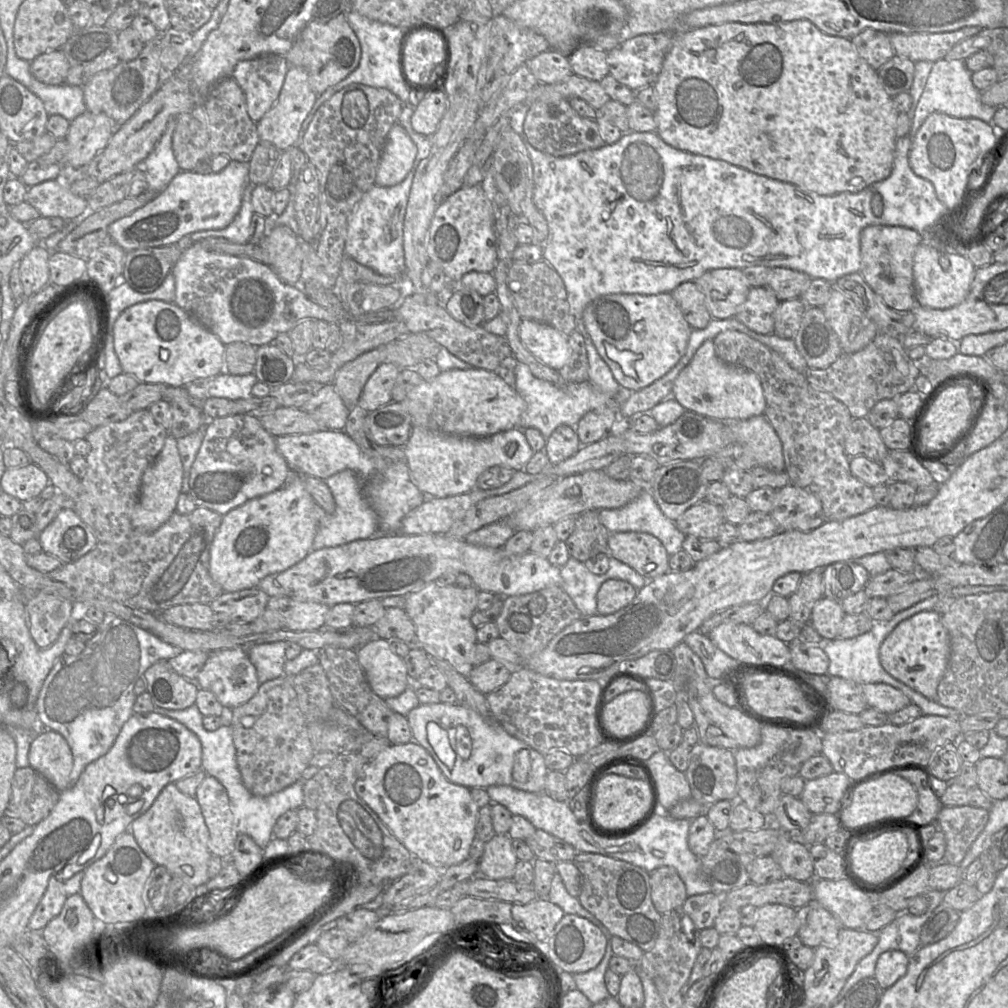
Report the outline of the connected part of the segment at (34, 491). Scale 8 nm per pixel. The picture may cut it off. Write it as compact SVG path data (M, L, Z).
M34 463L16 468L6 468L1 478L2 492L21 502L40 496L48 484L48 476Z

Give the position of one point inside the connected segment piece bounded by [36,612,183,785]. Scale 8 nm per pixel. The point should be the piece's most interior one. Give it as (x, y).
(87, 698)

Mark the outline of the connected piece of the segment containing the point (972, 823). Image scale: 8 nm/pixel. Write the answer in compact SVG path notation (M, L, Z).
M969 805L942 807L935 821L945 836L943 861L960 865L967 851L983 831L989 819L989 810Z

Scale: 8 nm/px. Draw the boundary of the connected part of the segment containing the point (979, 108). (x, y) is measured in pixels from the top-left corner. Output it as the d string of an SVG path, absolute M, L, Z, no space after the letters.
M943 58L933 63L908 133L911 137L911 143L925 119L935 112L955 118L977 118L985 123L992 123L997 108L982 103L981 91L973 85L971 79L972 73L966 68L965 60L948 61Z

